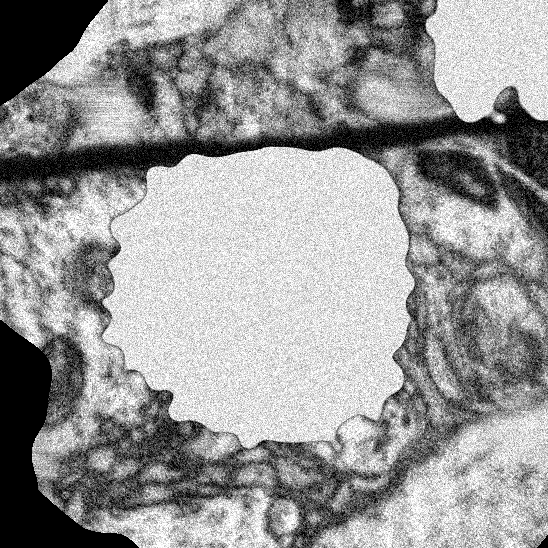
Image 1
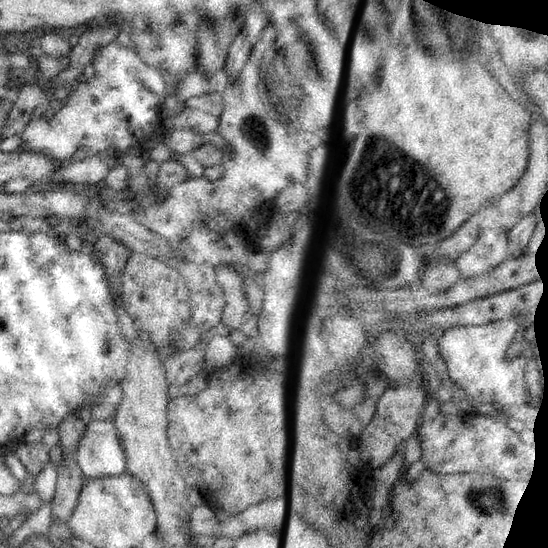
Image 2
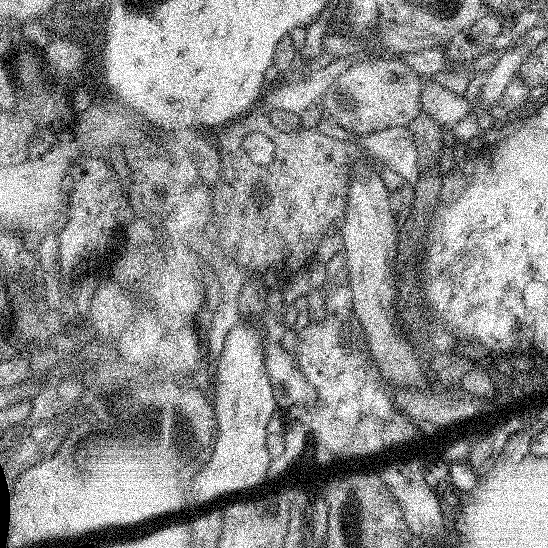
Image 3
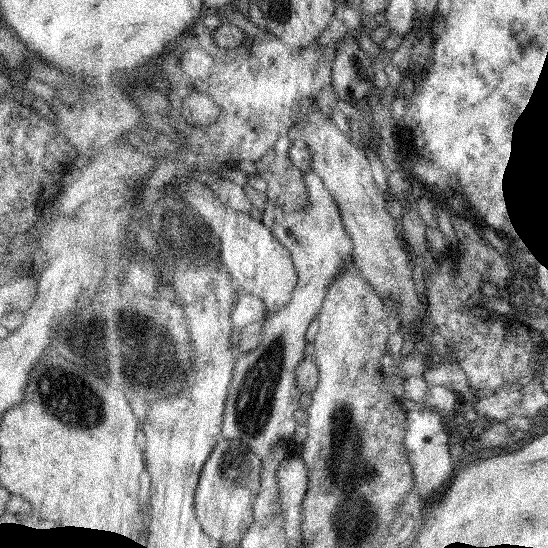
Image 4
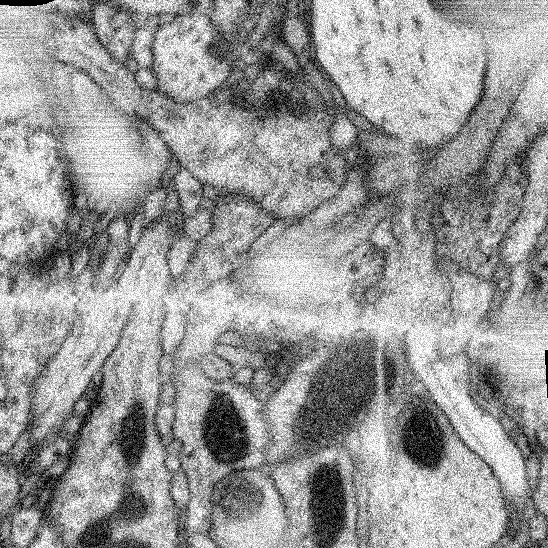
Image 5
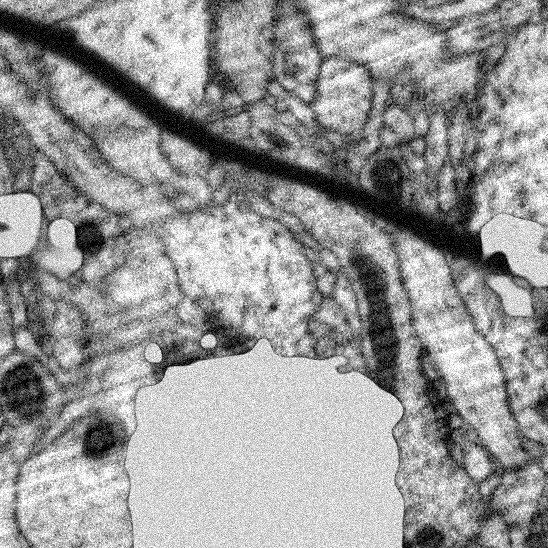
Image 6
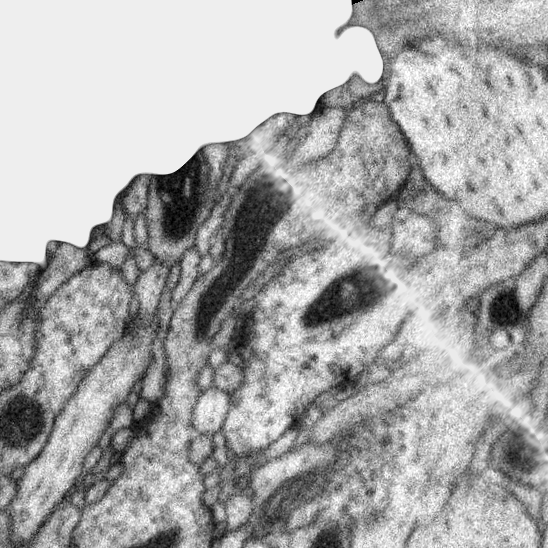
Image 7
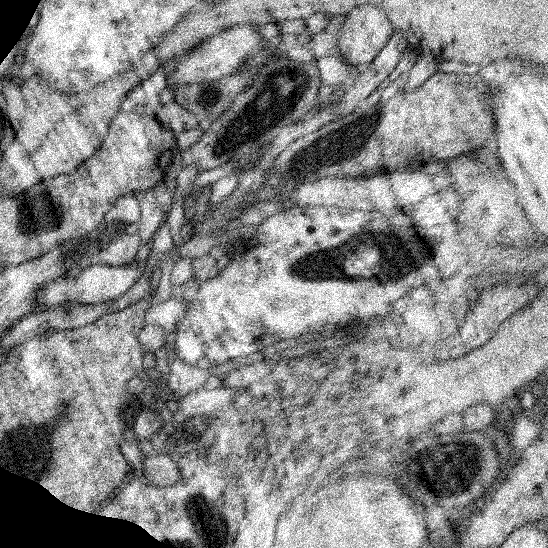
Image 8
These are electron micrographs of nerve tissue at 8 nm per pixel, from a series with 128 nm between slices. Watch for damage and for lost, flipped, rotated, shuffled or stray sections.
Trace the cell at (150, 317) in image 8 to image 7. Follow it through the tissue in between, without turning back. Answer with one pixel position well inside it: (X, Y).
(208, 412)

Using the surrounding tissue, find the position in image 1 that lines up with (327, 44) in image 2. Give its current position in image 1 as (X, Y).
(543, 352)

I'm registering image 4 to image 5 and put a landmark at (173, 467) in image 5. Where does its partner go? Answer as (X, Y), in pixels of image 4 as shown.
(307, 435)

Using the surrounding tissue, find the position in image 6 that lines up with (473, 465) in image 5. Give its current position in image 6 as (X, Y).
(37, 461)

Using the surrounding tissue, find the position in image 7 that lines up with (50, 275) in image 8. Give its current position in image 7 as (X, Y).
(61, 462)

